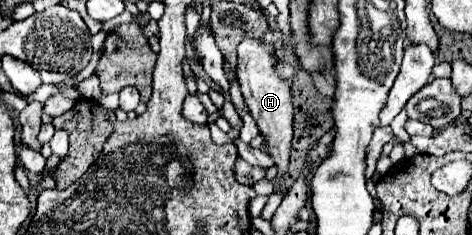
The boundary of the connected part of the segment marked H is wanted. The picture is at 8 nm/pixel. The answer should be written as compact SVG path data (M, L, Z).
M242 40L238 44L238 84L242 88L242 96L250 108L254 122L258 124L268 154L274 158L278 174L284 176L288 172L290 160L290 142L292 142L292 92L290 86L276 74L274 70L274 46L264 40Z

